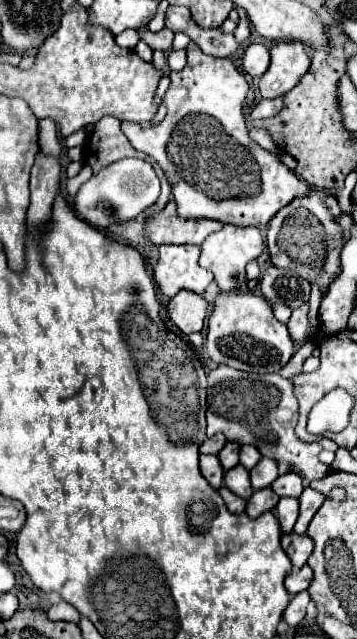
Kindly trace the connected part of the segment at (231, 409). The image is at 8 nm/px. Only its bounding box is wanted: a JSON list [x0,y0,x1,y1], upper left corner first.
[207,366,339,482]

